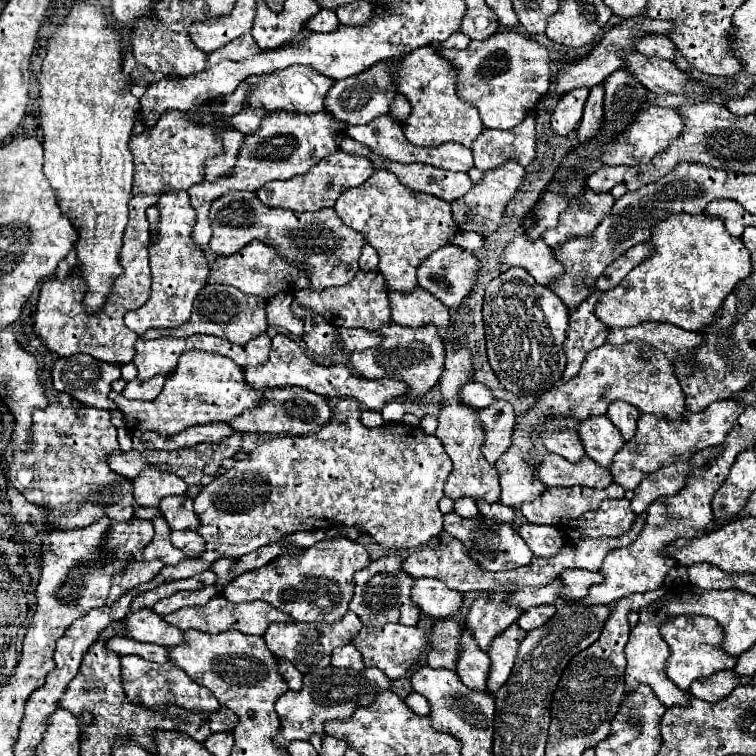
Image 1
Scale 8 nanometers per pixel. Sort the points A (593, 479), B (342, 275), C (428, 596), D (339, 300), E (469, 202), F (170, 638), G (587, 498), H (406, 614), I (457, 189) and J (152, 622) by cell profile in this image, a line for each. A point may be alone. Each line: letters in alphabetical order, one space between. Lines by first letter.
A
B
C
D
E
F J
G
H
I

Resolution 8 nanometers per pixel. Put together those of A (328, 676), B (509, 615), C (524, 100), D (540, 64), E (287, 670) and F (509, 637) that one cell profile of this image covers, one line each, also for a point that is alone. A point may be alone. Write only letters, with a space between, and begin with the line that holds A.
A
B
C D
E
F

